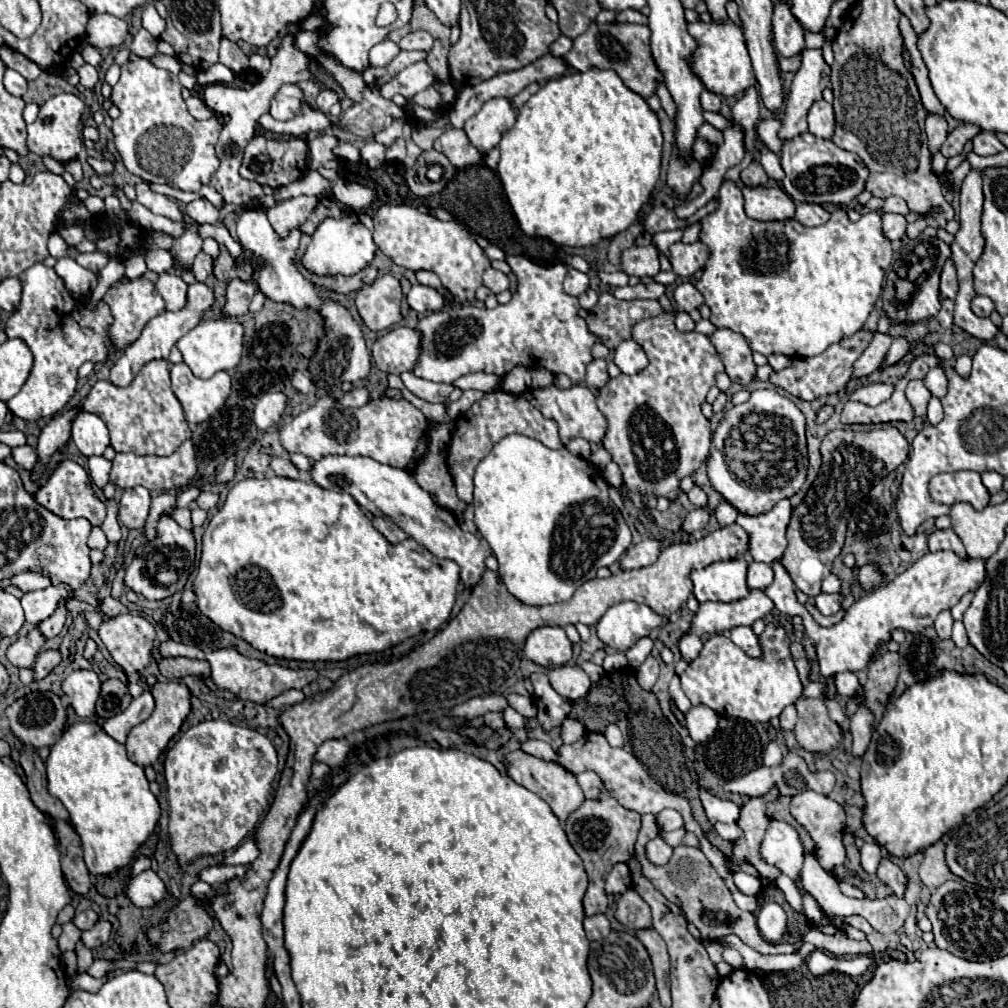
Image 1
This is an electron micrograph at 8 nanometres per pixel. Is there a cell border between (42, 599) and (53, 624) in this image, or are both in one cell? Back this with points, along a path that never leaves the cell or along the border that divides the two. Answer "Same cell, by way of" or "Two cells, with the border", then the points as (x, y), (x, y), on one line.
Two cells, with the border (37, 624), (52, 616), (53, 612), (58, 608), (58, 603), (66, 602)

